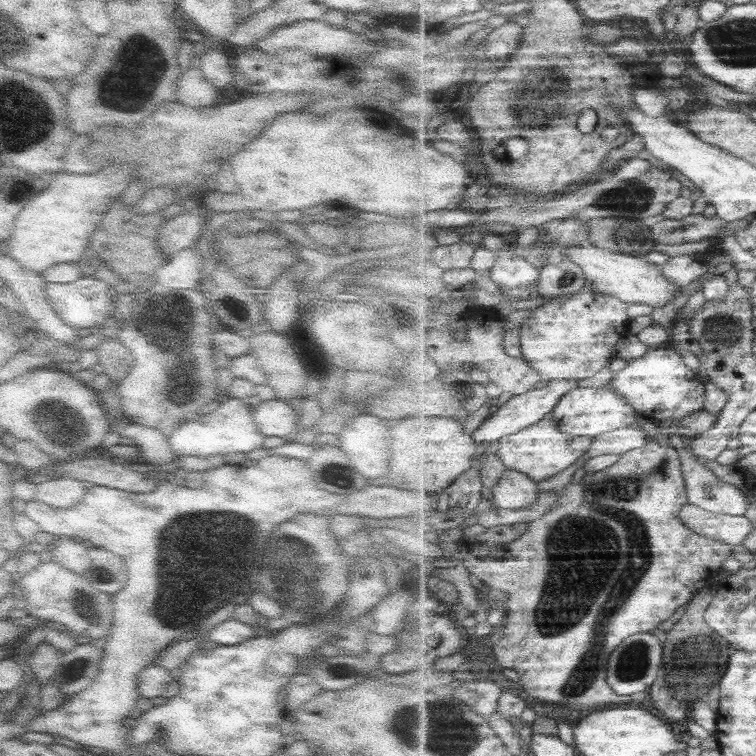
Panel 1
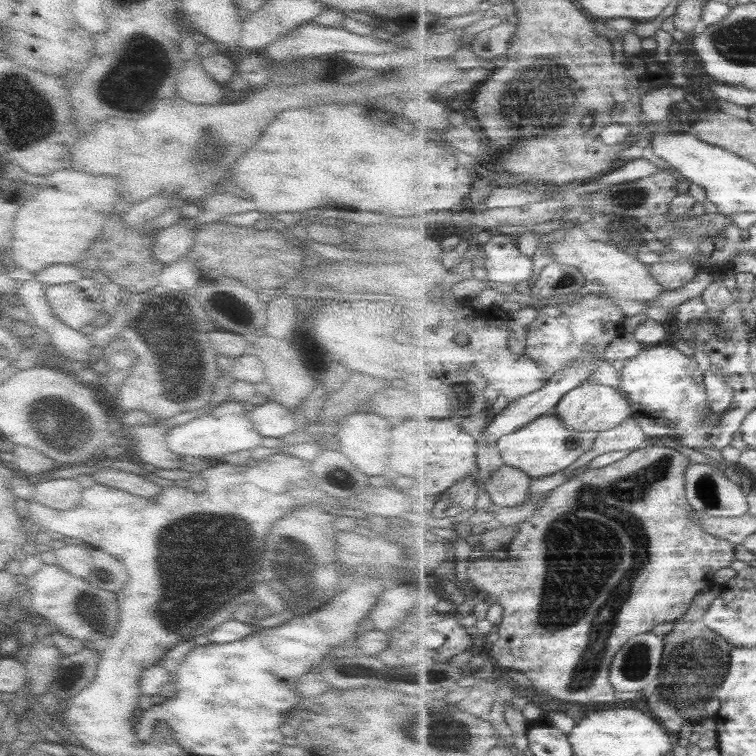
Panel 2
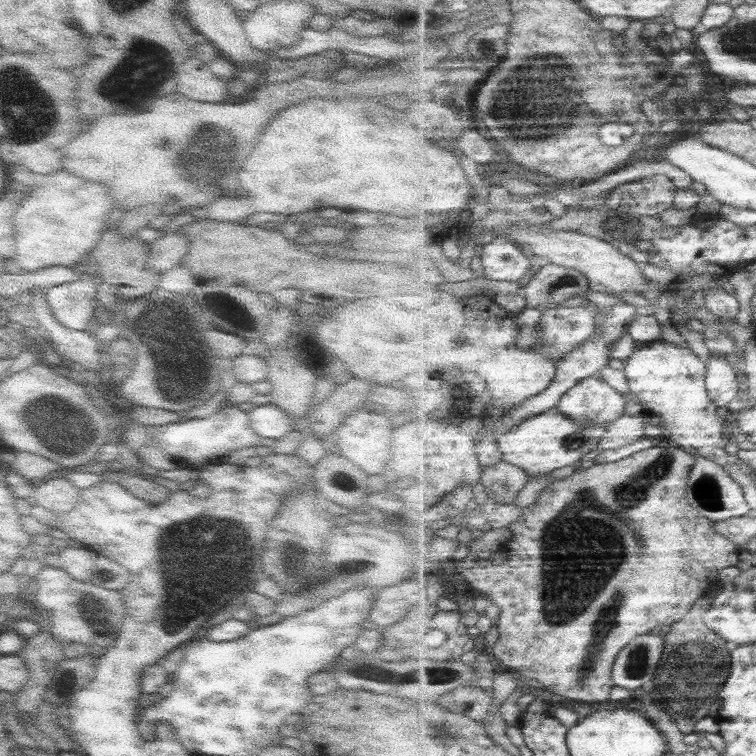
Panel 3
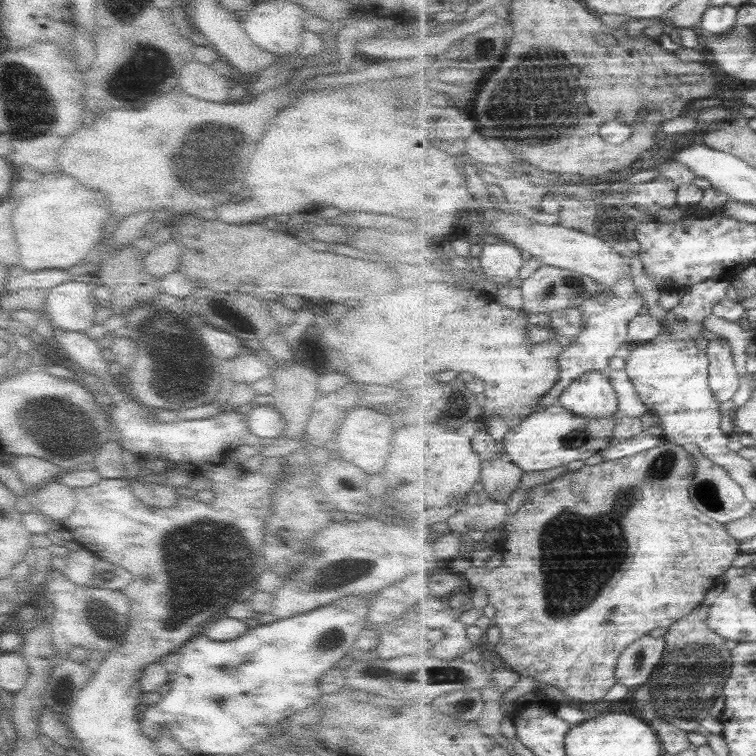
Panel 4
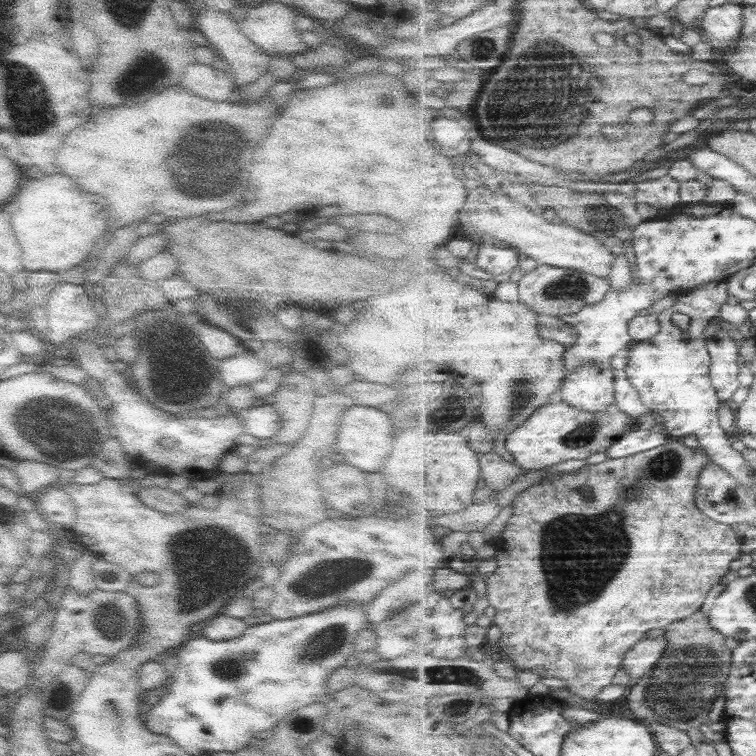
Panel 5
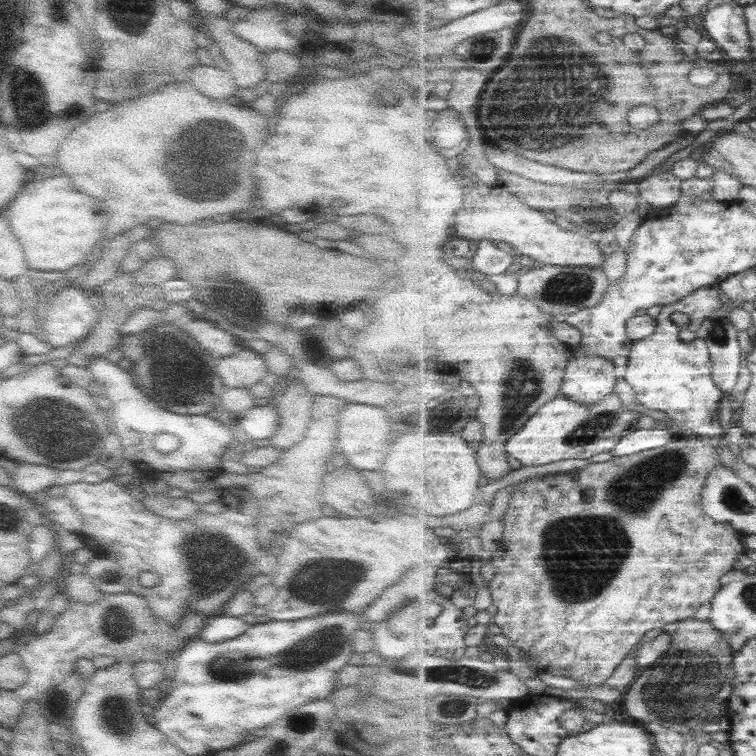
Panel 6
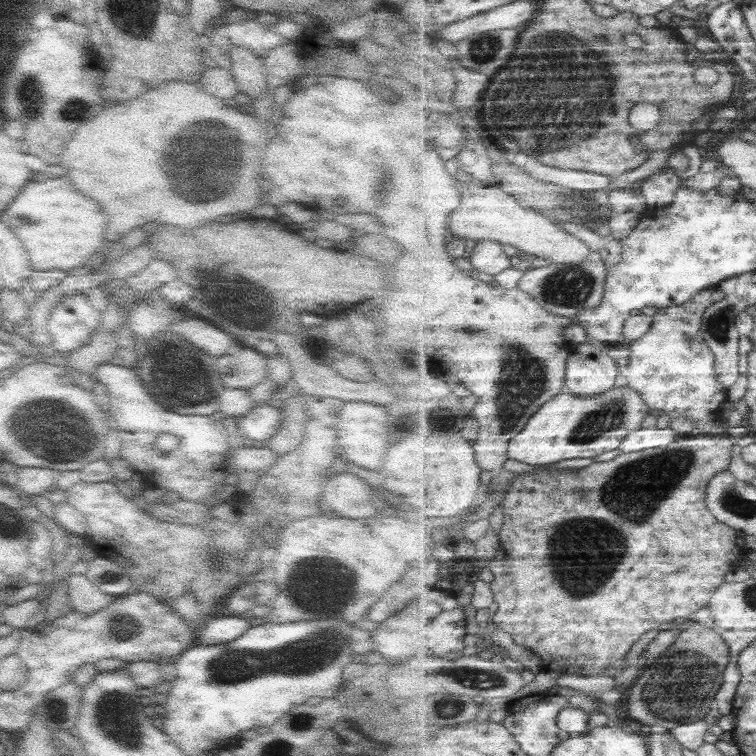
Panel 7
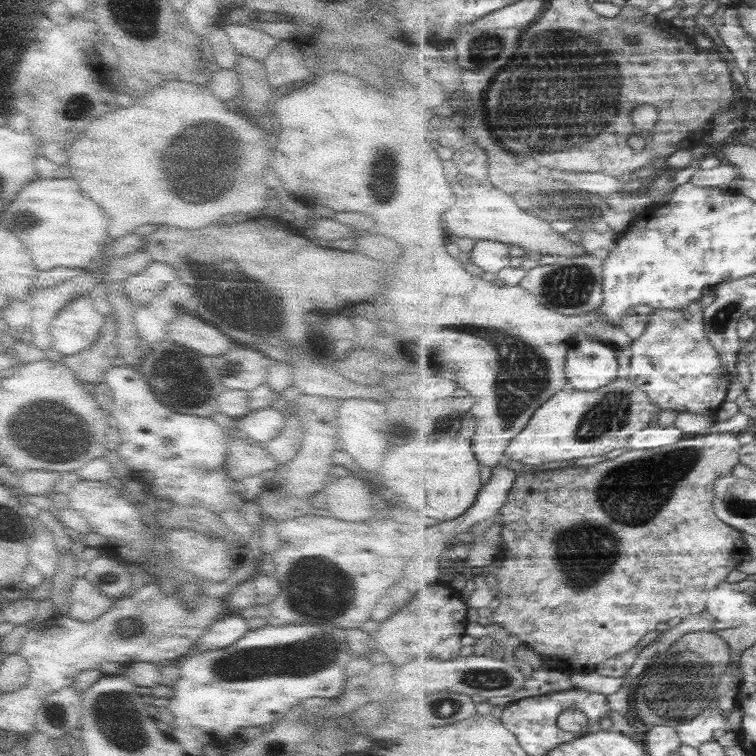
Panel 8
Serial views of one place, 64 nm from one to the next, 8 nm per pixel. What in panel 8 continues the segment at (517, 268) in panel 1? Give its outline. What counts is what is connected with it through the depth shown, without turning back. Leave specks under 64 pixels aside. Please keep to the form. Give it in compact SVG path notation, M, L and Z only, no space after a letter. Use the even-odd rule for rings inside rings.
M478 240L471 254L473 264L479 266L485 274L499 272L509 267L511 245L494 240Z

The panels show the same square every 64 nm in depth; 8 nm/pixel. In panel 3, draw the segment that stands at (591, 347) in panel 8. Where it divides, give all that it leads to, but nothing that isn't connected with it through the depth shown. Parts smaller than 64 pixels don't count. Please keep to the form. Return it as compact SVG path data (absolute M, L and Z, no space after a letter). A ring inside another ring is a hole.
M598 375L578 382L556 406L580 425L607 427L626 414L623 395Z

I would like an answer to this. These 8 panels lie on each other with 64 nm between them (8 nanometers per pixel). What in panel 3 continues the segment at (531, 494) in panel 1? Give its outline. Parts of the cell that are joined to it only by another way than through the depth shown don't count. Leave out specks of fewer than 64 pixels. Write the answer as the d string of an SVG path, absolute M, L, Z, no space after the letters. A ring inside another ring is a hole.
M503 460L482 469L481 483L487 498L499 504L514 504L519 491L529 482L530 474Z

